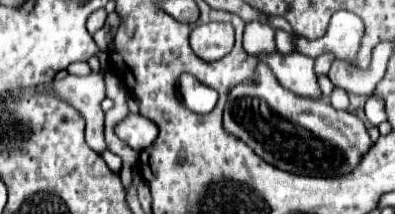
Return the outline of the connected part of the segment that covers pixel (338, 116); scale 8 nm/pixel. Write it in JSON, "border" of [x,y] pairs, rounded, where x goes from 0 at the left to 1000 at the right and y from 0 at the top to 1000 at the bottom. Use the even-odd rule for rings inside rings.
{"border":[[[656,299],[646,318],[641,374],[620,374],[580,430],[570,523],[565,523],[565,598],[580,626],[615,654],[646,720],[656,720],[686,776],[737,804],[737,813],[762,813],[762,822],[823,822],[828,832],[828,822],[884,813],[904,776],[904,748],[914,748],[914,729],[939,682],[929,598],[899,533],[873,523],[873,514],[848,514],[833,477],[813,458],[747,449],[742,430],[732,430],[701,383],[691,336],[681,336],[671,299]]]}

